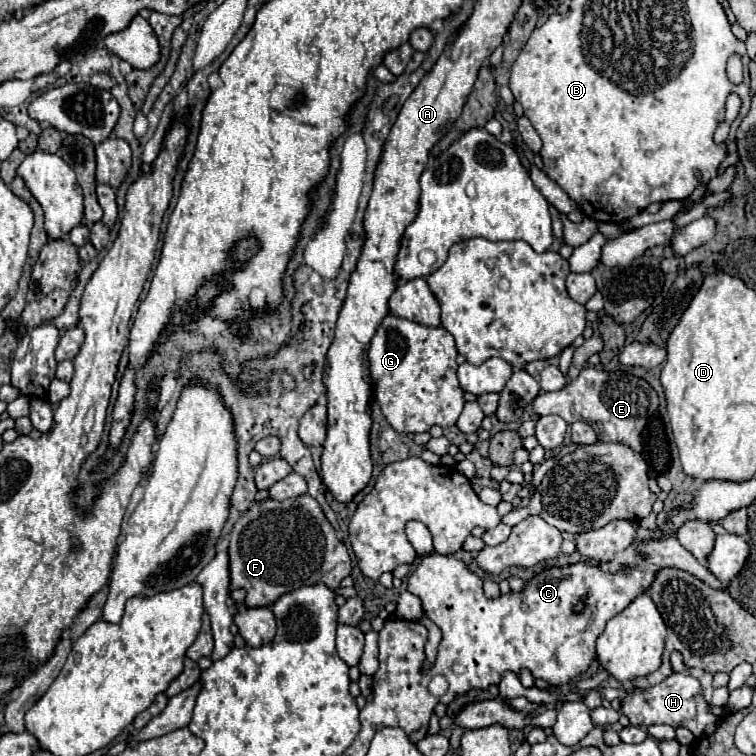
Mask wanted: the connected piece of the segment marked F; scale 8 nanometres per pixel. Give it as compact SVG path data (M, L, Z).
M308 494L298 498L288 498L284 502L276 502L276 500L254 502L234 524L230 532L228 552L230 552L232 588L246 588L248 592L244 602L246 606L270 606L282 594L314 582L326 582L330 588L338 588L340 580L352 572L352 562L346 552L346 546L338 540L334 528L326 520L318 502Z

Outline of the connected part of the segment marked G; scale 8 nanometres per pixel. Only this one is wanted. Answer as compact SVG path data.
M388 314L380 322L368 350L370 378L374 384L374 398L378 400L382 414L386 416L386 420L392 424L394 430L416 434L416 432L428 432L434 424L442 428L456 424L464 406L464 398L462 398L464 392L456 378L456 370L458 370L456 356L458 352L454 346L454 338L442 326L430 328L430 326L422 326L418 322L410 322L394 314Z

